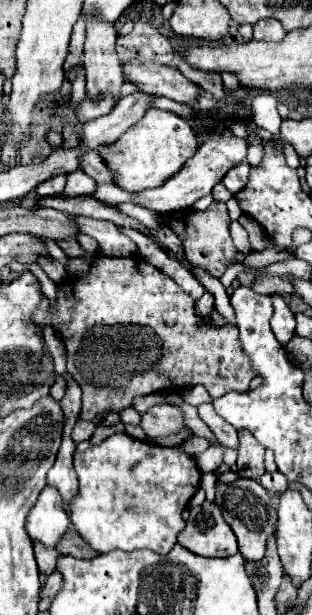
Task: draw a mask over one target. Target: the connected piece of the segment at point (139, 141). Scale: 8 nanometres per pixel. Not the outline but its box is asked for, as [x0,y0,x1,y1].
[98,108,196,192]

